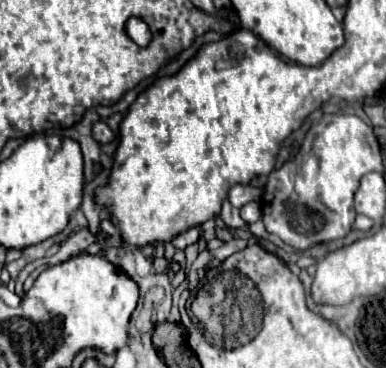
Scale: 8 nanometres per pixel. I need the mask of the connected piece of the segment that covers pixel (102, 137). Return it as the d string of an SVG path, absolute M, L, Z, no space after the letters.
M98 121L98 123L94 125L92 133L94 133L94 139L96 139L98 143L102 143L102 145L114 141L114 133L110 131L110 127L108 127L104 121Z

